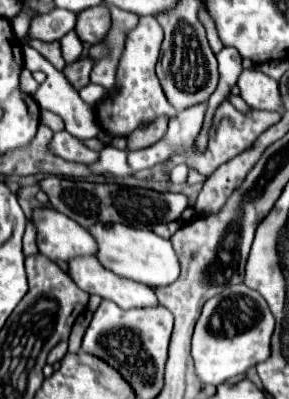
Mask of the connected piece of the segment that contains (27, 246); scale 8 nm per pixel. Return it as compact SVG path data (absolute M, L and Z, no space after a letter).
M33 222L27 224L25 236L23 236L23 252L25 252L25 256L37 252L37 230L35 230Z

